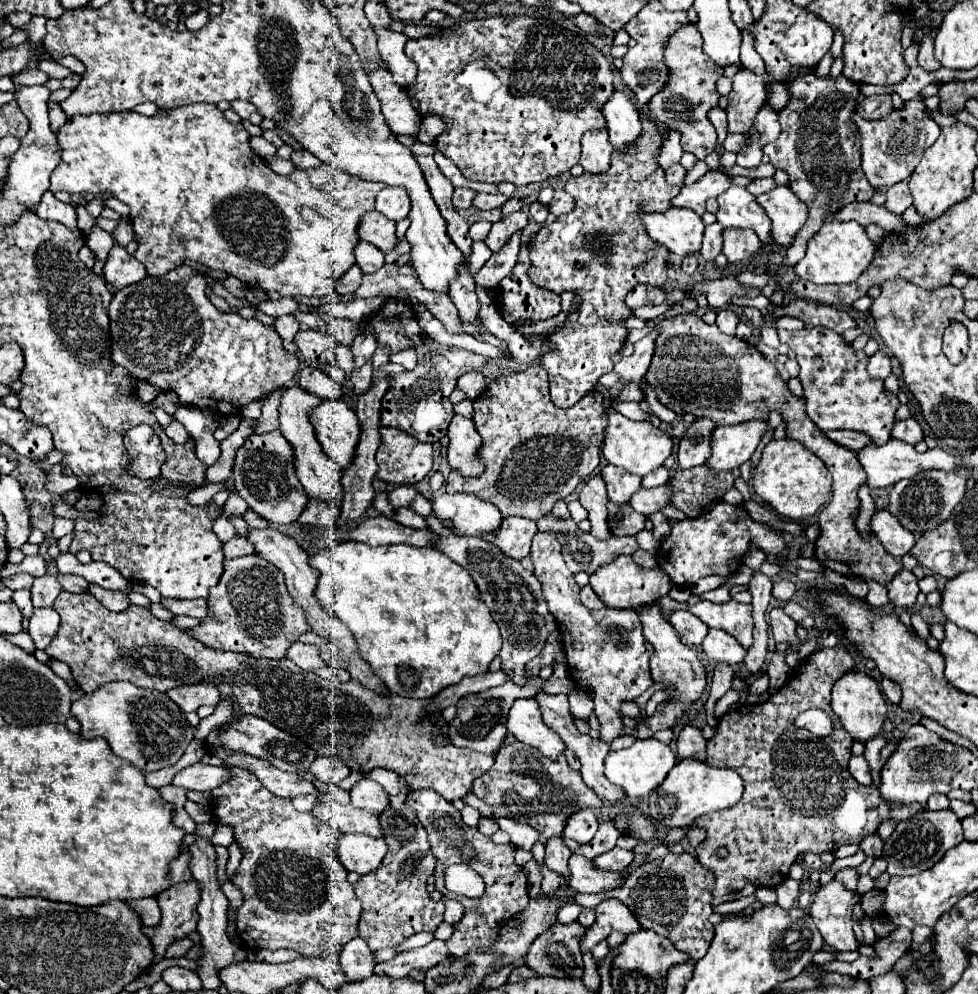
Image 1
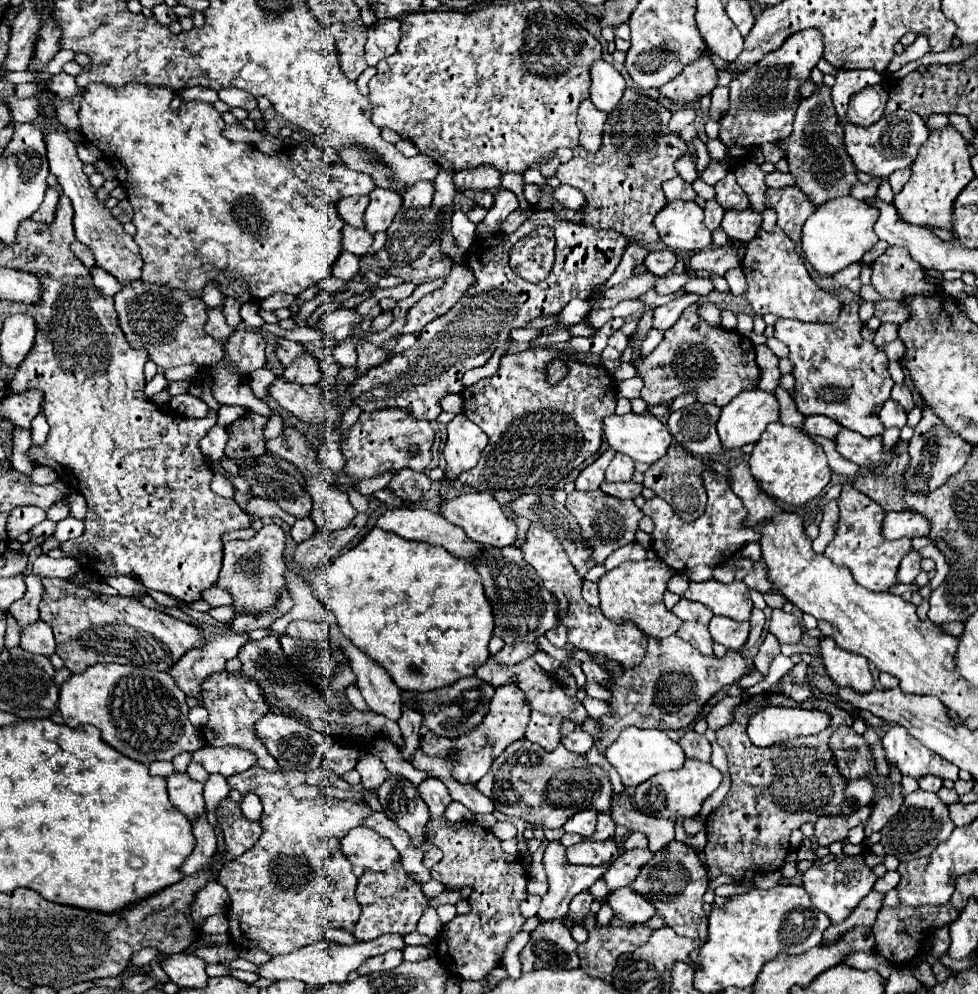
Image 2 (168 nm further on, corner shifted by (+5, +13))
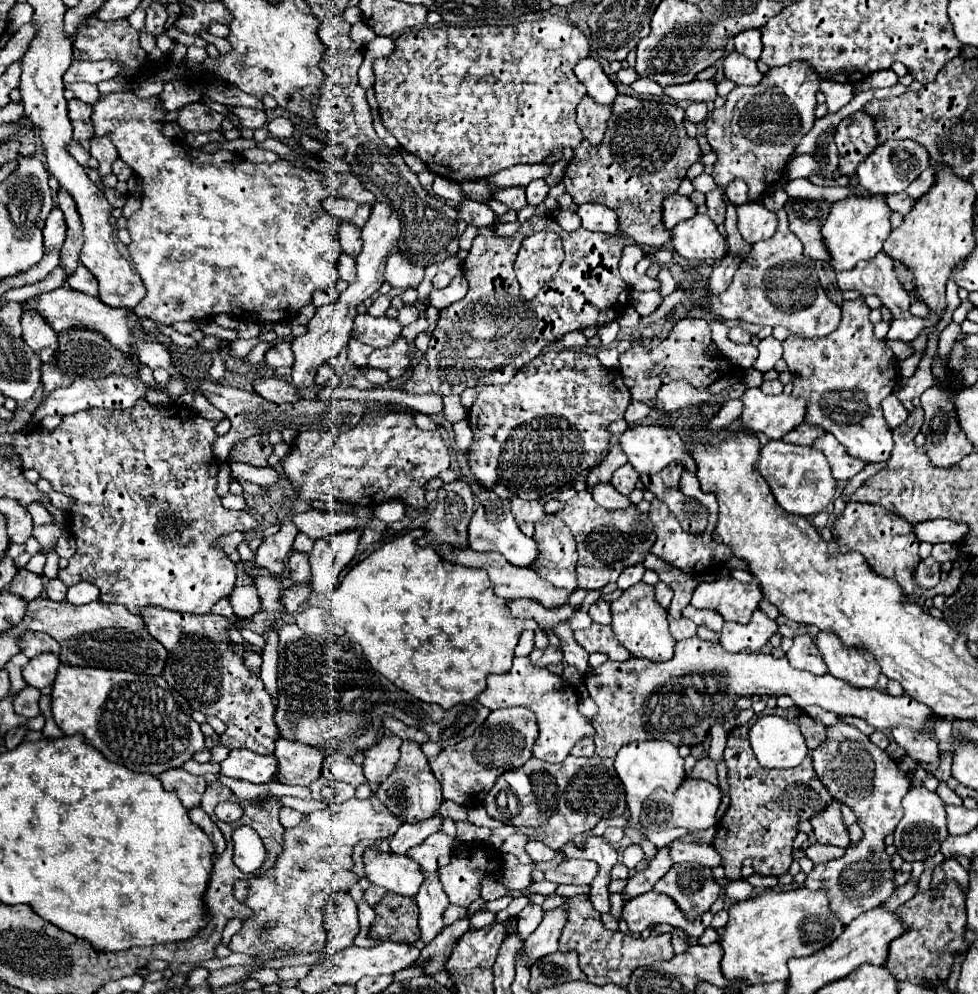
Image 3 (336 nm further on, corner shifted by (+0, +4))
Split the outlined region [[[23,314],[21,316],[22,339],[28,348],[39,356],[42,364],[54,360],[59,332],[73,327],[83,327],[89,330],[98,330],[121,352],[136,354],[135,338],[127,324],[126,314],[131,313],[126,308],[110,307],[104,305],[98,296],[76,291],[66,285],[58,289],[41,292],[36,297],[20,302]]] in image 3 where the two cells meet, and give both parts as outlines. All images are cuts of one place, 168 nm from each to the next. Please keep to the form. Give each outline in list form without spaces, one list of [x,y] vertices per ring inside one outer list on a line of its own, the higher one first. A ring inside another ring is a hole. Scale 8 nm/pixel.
[[[66,285],[58,289],[41,292],[36,297],[28,298],[26,301],[20,302],[20,304],[23,312],[35,311],[58,334],[63,330],[72,329],[73,327],[98,330],[116,349],[121,350],[121,352],[136,354],[135,338],[131,334],[126,318],[126,314],[131,313],[129,309],[104,305],[98,296],[91,296],[88,293],[76,291],[76,289],[71,289],[71,287]]]
[[[24,311],[21,316],[22,339],[39,356],[42,364],[54,360],[58,333],[35,311]]]

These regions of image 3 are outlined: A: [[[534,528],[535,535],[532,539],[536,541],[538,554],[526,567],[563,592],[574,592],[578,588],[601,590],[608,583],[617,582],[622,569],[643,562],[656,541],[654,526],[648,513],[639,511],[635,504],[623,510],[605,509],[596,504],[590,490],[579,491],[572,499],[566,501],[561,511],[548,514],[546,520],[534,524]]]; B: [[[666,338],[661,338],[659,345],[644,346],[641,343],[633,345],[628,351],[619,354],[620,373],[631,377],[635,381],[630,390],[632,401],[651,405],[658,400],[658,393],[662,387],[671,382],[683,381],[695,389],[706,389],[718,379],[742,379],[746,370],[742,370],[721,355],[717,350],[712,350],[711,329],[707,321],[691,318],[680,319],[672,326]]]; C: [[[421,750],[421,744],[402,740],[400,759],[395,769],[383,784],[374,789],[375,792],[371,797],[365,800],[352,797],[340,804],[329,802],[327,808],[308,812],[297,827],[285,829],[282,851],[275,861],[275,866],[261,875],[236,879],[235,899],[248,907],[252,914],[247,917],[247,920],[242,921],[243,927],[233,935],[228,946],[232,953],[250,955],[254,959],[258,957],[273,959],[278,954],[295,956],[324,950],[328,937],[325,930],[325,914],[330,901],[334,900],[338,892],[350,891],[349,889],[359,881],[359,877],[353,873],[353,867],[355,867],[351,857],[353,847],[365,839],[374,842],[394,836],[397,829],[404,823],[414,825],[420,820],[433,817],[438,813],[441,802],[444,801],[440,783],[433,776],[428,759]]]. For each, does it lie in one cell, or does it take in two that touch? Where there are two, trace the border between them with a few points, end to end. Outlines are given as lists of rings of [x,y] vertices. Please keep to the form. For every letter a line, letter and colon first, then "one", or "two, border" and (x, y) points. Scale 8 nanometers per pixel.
A: two, border (555, 516), (570, 530), (575, 542), (577, 554), (575, 569), (578, 587)
B: one
C: two, border (375, 794), (378, 800), (403, 823)

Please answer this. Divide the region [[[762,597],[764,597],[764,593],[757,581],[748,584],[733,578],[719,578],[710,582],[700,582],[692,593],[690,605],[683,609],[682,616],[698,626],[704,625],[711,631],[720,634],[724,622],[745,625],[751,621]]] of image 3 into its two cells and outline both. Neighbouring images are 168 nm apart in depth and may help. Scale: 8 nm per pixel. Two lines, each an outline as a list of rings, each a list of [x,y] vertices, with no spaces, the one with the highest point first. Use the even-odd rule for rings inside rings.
[[[733,578],[716,579],[710,582],[700,582],[696,585],[690,599],[690,605],[696,609],[711,609],[721,617],[724,622],[736,624],[747,624],[752,619],[752,615],[758,609],[759,601],[764,597],[757,581],[752,583],[742,583]]]
[[[688,605],[682,611],[683,618],[693,621],[693,623],[698,626],[704,625],[708,627],[711,631],[720,634],[722,627],[724,625],[723,617],[719,613],[711,609],[696,609],[695,607]]]

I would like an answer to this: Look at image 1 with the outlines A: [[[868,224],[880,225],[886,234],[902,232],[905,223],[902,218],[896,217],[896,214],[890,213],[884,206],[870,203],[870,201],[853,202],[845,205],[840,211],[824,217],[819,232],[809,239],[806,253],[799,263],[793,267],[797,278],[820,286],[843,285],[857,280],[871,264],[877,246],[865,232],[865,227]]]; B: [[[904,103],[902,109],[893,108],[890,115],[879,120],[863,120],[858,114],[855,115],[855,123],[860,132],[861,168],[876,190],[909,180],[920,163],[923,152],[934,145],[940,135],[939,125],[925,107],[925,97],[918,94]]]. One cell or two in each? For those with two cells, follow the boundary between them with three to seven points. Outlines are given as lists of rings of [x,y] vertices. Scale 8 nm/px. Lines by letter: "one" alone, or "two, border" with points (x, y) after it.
A: two, border (822, 225), (838, 220), (856, 221), (864, 227)
B: one

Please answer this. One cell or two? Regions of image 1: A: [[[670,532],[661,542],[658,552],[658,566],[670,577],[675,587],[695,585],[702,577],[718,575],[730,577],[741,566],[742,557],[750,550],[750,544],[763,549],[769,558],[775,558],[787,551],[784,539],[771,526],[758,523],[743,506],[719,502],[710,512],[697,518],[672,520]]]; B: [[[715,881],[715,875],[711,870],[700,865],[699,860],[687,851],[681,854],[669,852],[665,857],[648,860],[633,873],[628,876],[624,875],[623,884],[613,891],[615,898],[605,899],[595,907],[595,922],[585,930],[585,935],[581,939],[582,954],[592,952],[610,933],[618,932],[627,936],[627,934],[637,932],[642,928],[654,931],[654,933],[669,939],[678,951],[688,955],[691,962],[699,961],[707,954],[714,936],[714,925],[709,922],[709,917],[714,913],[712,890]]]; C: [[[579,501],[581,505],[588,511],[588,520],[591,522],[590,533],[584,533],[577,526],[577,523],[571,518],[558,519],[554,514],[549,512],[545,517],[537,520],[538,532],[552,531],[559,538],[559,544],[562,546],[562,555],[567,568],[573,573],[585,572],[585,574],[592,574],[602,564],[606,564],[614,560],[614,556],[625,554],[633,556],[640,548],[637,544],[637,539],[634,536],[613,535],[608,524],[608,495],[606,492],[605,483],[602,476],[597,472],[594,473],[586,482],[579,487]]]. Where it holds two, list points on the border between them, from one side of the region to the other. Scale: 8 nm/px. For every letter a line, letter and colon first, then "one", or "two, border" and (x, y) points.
A: one
B: two, border (613, 898), (616, 898), (632, 914), (641, 927)
C: two, border (590, 531), (599, 539), (613, 536)

